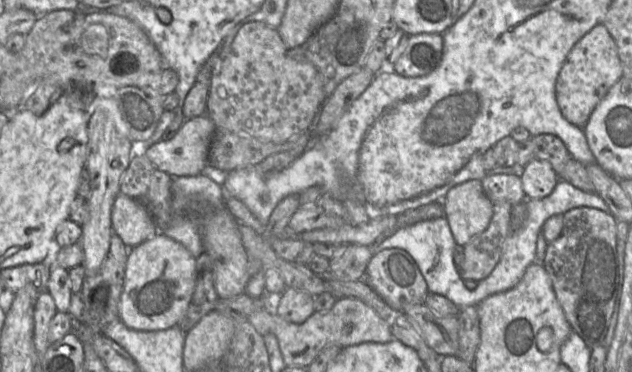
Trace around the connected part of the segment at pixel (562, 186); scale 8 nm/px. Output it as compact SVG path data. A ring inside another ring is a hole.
M558 180L553 192L538 202L552 202L554 205L548 209L547 219L554 215L563 215L567 211L578 207L595 208L605 213L610 209L604 200L596 193L584 192L565 180Z

